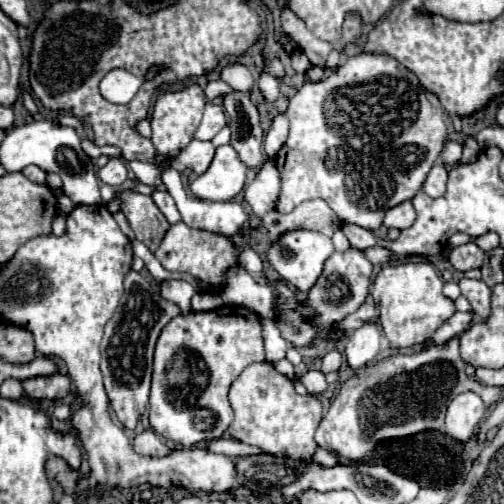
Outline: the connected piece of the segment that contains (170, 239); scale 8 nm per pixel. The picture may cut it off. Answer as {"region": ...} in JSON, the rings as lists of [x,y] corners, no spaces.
{"region":[[[176,222],[174,226],[170,226],[160,248],[156,250],[156,258],[166,270],[188,272],[194,278],[208,282],[210,290],[220,290],[224,286],[224,272],[238,264],[238,250],[234,248],[234,242],[226,236],[212,234],[206,230],[192,230],[184,222]]]}

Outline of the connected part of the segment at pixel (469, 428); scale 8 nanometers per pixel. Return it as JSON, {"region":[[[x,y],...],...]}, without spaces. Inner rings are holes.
{"region":[[[474,392],[458,394],[446,410],[446,434],[456,440],[470,440],[478,432],[480,422],[486,418],[488,408]]]}

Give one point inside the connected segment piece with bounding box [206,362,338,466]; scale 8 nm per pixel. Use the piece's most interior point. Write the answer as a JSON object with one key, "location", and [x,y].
{"location":[268,413]}

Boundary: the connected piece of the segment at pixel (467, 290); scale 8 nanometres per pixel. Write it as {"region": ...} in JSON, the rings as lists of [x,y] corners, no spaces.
{"region":[[[462,278],[458,282],[462,296],[468,298],[472,304],[472,310],[478,318],[488,318],[490,316],[490,288],[482,280]]]}

